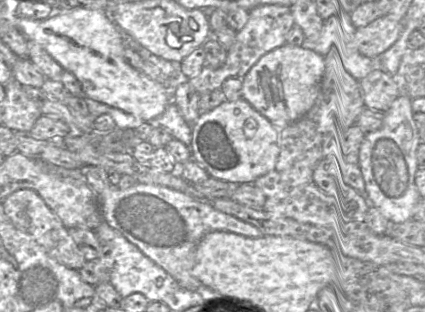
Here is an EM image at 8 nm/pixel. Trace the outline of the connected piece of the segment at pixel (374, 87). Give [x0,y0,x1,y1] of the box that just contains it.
[359,69,400,112]

